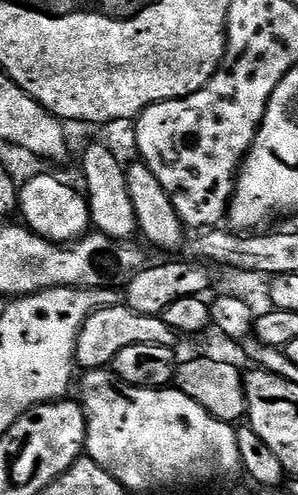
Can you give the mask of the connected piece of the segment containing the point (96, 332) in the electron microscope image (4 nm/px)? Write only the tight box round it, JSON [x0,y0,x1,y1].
[76,302,178,370]

